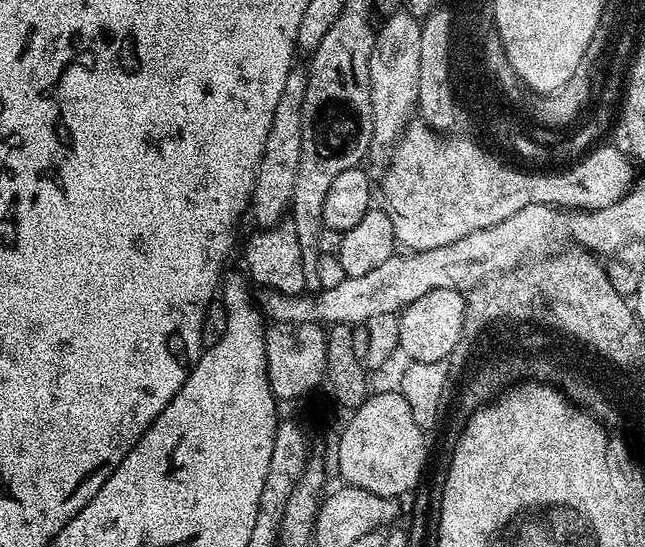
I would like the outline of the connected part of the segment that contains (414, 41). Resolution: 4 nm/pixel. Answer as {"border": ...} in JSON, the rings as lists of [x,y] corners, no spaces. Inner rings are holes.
{"border":[[[397,10],[384,18],[385,22],[377,29],[375,46],[371,54],[371,106],[372,143],[378,149],[391,149],[403,135],[410,114],[418,102],[419,73],[421,70],[421,21],[407,10]]]}

